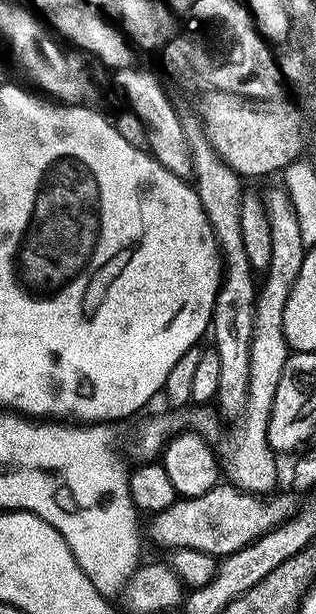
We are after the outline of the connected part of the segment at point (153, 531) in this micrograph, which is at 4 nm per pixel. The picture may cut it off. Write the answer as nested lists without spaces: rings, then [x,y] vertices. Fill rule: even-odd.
[[[217,483],[206,495],[180,497],[169,507],[151,518],[146,525],[146,533],[152,536],[156,545],[165,545],[168,551],[192,548],[194,551],[208,553],[223,559],[234,551],[257,541],[266,533],[271,533],[277,525],[283,525],[297,512],[293,494],[277,492],[275,495],[257,495],[240,492],[229,483]]]

